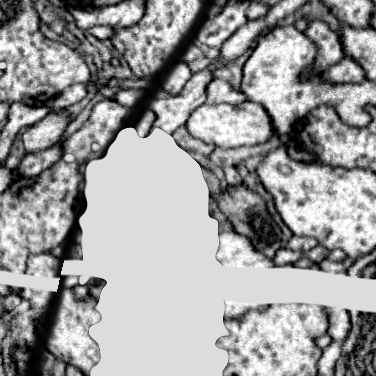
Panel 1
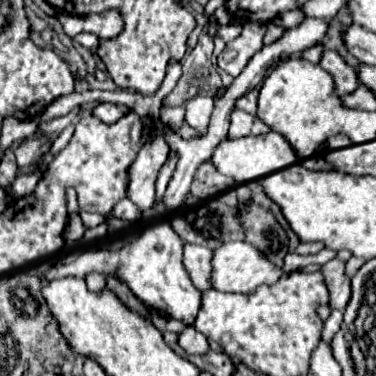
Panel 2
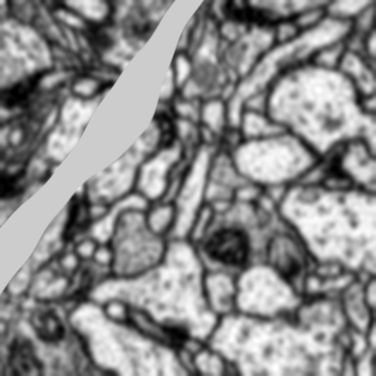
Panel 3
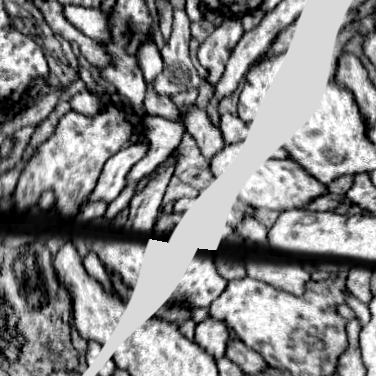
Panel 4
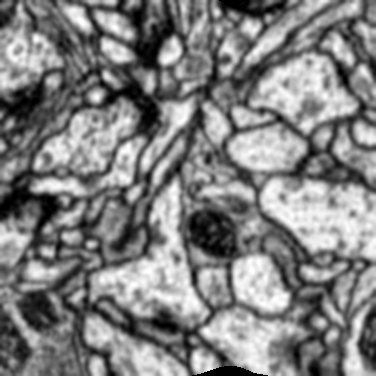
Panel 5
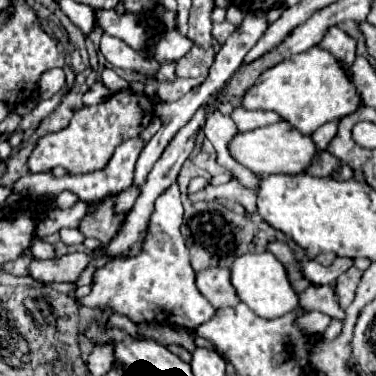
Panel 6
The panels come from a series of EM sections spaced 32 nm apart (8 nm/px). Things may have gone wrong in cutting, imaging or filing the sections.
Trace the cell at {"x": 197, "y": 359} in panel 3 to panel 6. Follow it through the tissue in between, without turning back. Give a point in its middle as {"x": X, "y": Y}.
{"x": 208, "y": 367}

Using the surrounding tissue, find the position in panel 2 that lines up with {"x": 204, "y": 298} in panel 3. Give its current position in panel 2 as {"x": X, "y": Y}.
{"x": 186, "y": 275}

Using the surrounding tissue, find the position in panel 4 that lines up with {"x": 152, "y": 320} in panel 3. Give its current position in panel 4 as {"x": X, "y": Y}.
{"x": 127, "y": 277}

